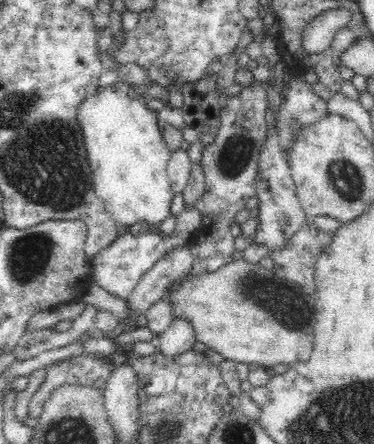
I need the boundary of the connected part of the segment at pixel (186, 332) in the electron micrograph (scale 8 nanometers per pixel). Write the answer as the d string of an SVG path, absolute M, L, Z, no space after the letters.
M174 317L170 326L156 337L156 345L166 357L176 357L191 350L196 342L194 327L186 317Z

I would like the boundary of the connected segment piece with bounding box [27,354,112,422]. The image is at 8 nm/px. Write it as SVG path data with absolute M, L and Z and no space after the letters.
M86 354L70 357L64 364L50 366L50 370L44 373L42 384L28 403L29 418L33 422L38 420L44 403L57 388L72 384L103 390L110 374L112 370L105 358L92 358Z

